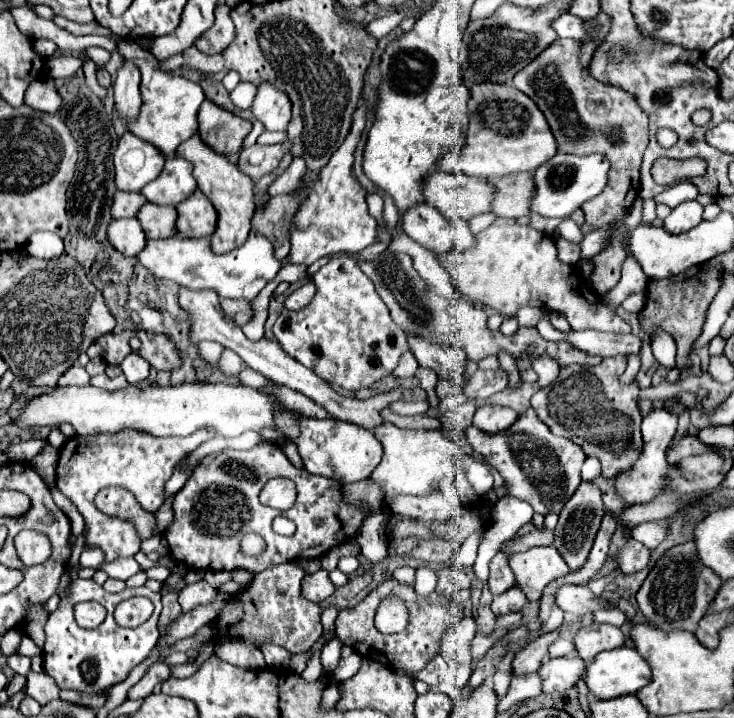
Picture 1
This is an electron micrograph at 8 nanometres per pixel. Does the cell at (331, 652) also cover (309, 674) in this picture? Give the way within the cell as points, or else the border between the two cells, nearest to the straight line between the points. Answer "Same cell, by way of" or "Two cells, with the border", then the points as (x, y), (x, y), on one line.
Two cells, with the border (324, 670), (320, 658), (322, 648), (324, 648), (324, 646), (327, 644), (327, 641)

